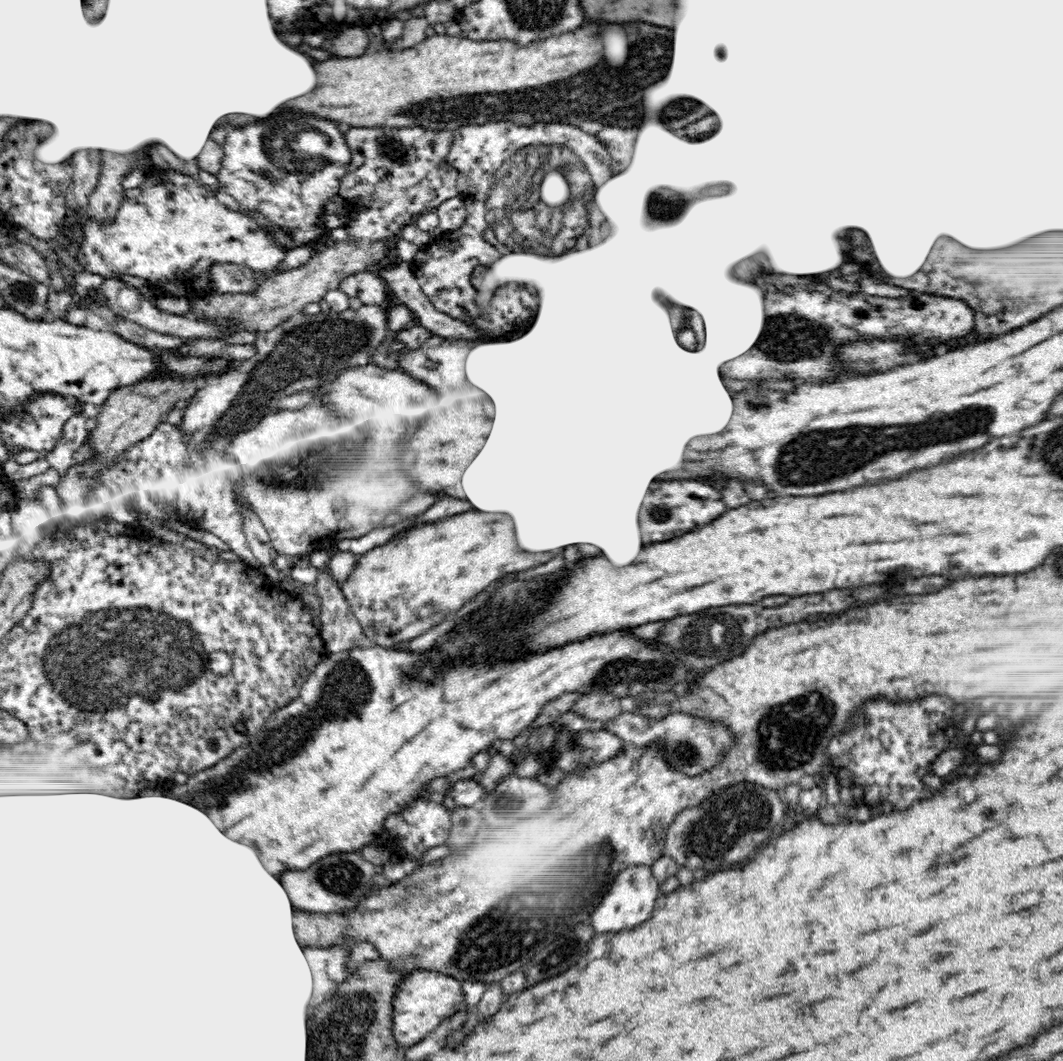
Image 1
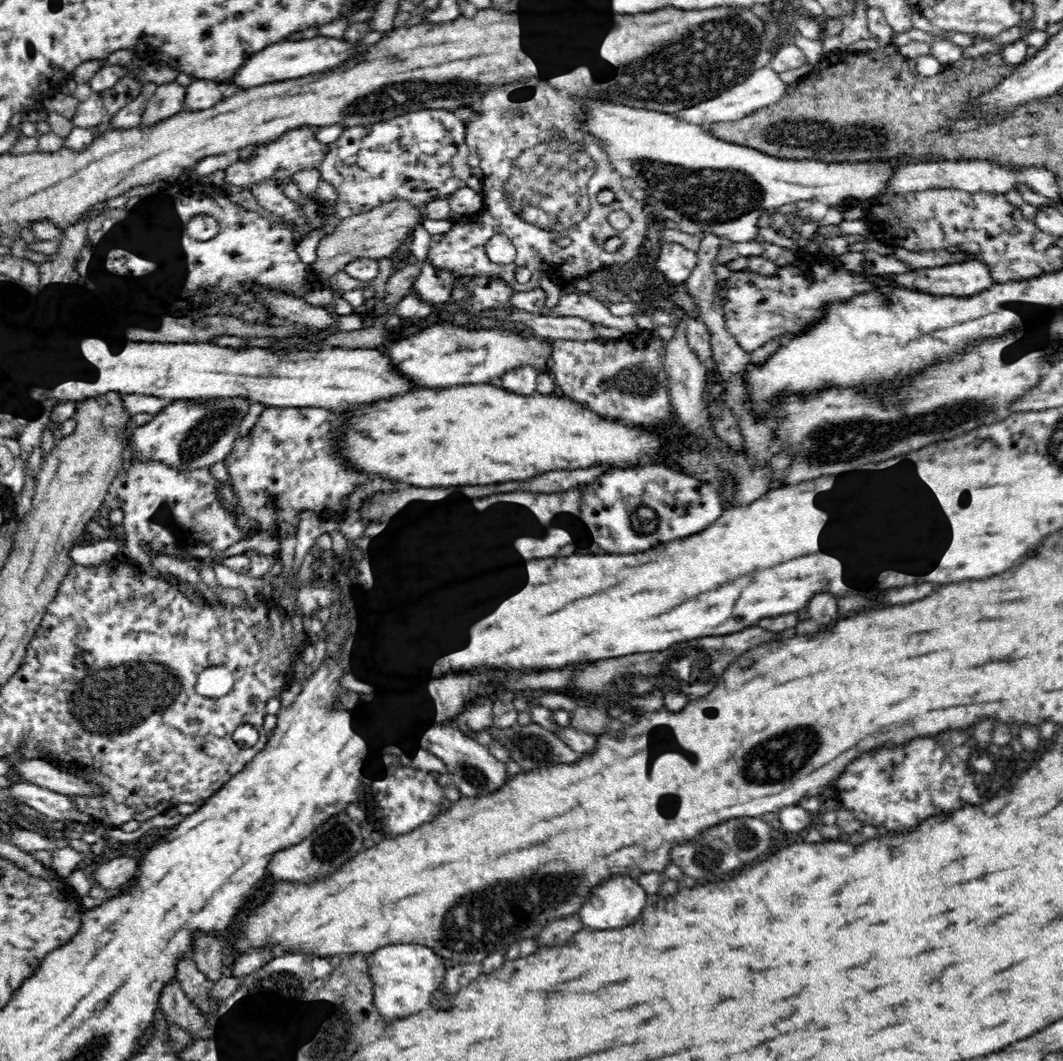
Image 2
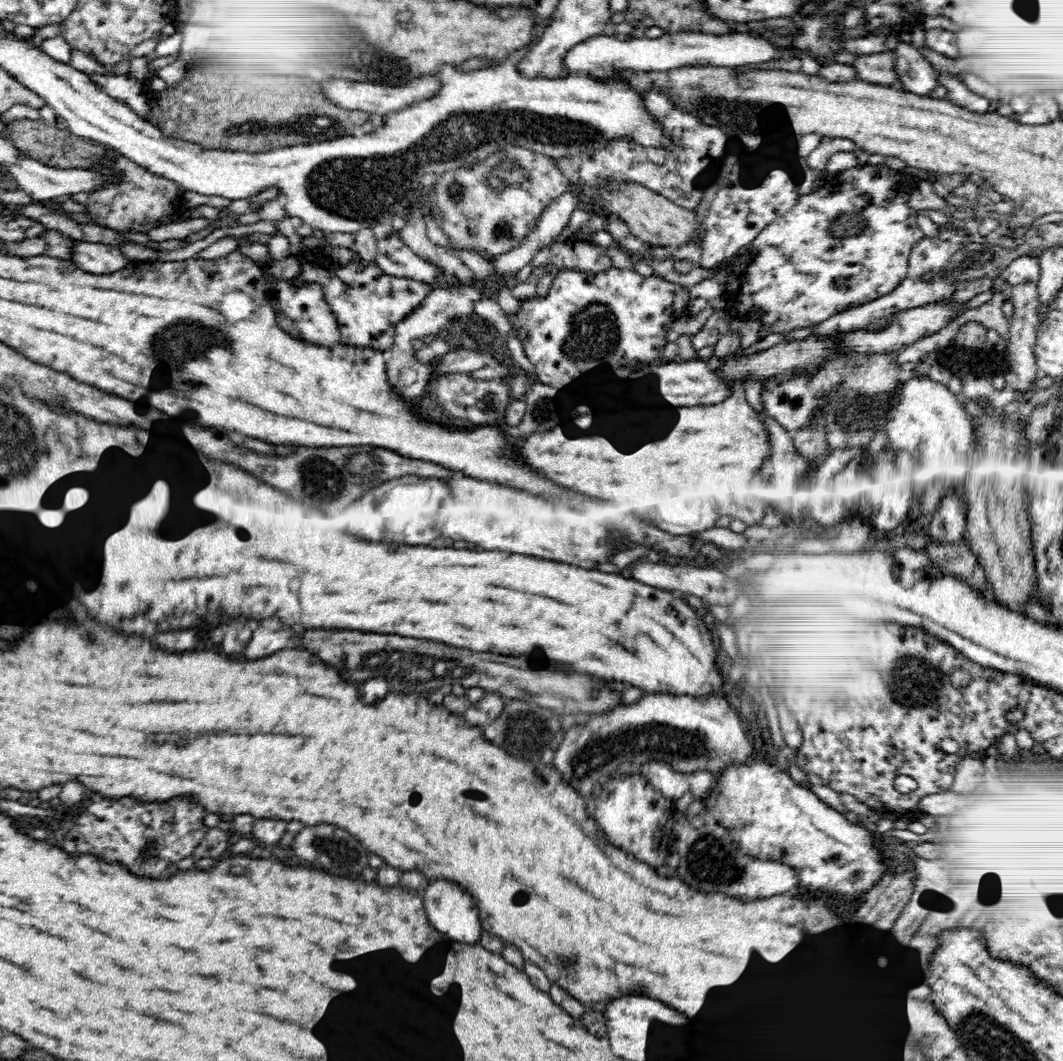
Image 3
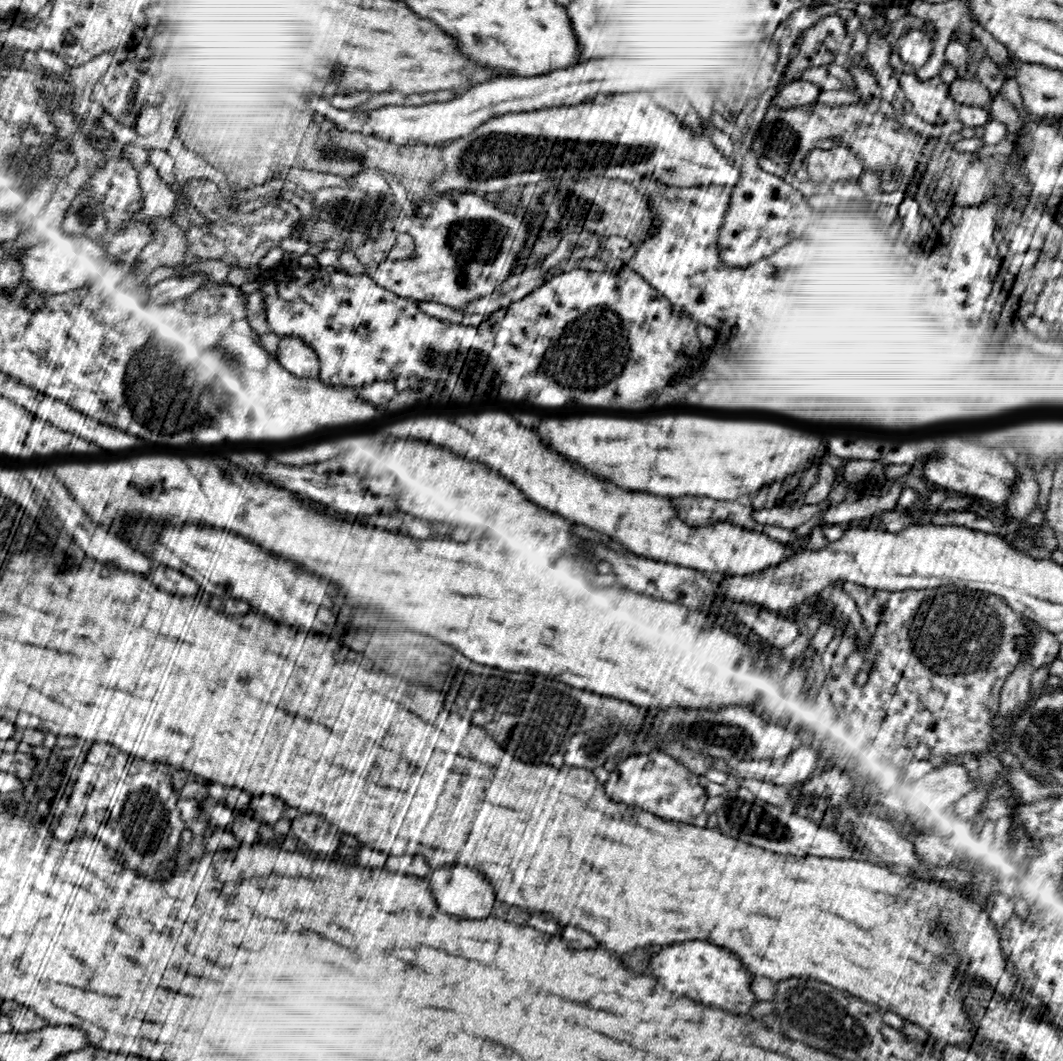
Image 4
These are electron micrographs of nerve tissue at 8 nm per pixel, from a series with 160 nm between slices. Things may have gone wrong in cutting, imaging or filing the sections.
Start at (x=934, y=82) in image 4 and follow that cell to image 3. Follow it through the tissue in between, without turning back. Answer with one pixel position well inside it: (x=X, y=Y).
(x=957, y=94)

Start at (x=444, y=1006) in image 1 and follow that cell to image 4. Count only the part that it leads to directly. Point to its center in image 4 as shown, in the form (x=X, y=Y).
(x=710, y=976)

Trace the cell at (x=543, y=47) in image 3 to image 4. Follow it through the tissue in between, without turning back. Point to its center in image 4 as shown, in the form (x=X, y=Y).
(x=596, y=15)

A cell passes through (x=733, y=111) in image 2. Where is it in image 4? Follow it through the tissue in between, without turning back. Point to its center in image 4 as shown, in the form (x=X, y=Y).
(x=433, y=124)

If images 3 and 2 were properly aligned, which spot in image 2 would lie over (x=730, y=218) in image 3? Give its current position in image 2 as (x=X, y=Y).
(x=335, y=220)

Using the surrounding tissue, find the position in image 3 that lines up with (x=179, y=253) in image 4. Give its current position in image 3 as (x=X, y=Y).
(x=185, y=228)

